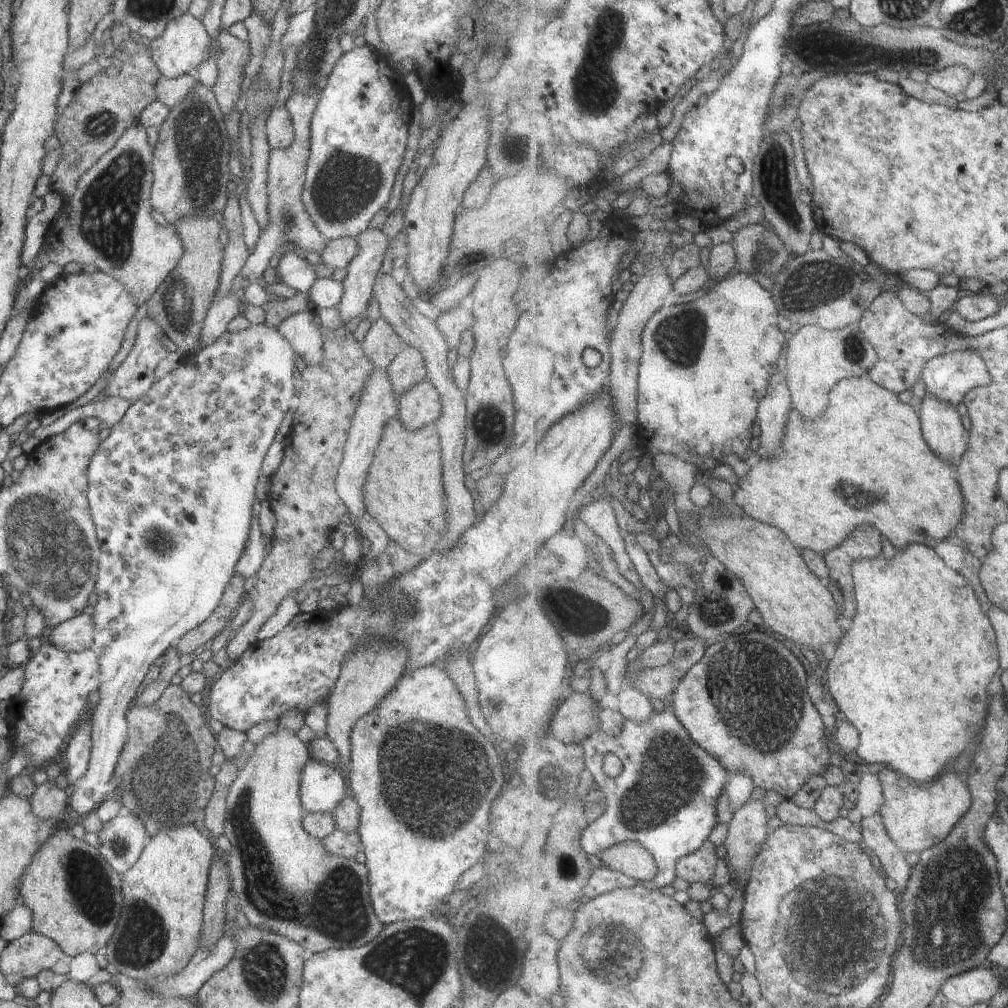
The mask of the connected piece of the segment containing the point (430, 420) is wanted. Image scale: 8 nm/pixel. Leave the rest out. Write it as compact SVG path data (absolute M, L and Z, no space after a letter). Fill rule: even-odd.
M428 378L414 384L408 392L402 392L397 404L400 404L400 422L410 430L433 424L440 418L443 408L440 393Z

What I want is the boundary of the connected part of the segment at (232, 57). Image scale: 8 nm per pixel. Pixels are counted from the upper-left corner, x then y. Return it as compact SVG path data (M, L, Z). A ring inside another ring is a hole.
M228 27L217 36L217 43L215 64L218 68L218 78L211 90L225 119L237 108L236 103L240 88L242 88L240 76L242 68L250 60L250 47L246 42L231 35Z

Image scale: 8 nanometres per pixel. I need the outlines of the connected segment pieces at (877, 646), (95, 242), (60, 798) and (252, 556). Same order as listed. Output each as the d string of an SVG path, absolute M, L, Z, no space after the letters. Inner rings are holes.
M912 544L906 548L900 548L893 557L886 557L885 554L876 558L862 558L854 566L854 578L860 610L854 620L852 632L848 632L846 640L840 644L836 652L836 660L832 660L830 668L830 688L836 696L840 708L844 714L858 726L862 732L862 744L856 753L862 759L872 764L890 764L894 770L914 778L916 783L924 784L938 779L945 771L946 766L962 756L966 748L970 746L970 728L976 736L980 728L986 724L988 718L988 700L990 700L990 684L996 678L1000 670L1000 648L998 648L998 636L990 622L991 618L984 614L982 604L974 592L970 580L964 577L958 570L950 568L949 564L936 552L936 549L926 544Z
M138 123L128 127L114 148L106 152L80 177L74 194L65 201L59 218L53 221L44 238L50 262L62 267L70 262L82 265L94 264L99 271L114 276L134 296L138 307L152 298L162 281L166 280L166 276L170 276L170 272L175 272L184 252L182 242L174 228L172 226L166 228L156 223L150 216L150 193L153 183L152 151L152 146L148 144L146 129Z
M54 780L37 786L29 801L32 813L39 820L59 822L66 807L69 806L68 790L60 790Z
M258 519L252 520L250 528L250 540L246 544L246 552L241 555L240 560L234 568L235 574L244 580L256 575L266 558L266 540L262 536Z

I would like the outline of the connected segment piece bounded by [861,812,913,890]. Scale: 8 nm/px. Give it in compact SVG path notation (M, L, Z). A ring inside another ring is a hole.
M878 812L876 816L863 819L861 825L864 834L864 847L873 849L882 862L886 874L898 882L900 890L906 890L908 882L912 878L913 867L906 860L907 853L890 836L885 817L881 812Z

